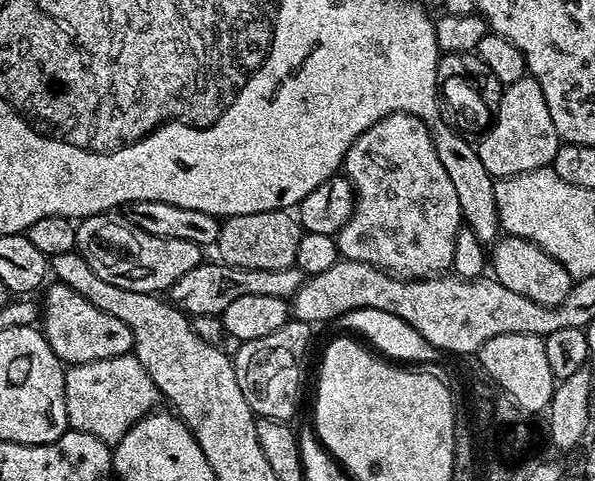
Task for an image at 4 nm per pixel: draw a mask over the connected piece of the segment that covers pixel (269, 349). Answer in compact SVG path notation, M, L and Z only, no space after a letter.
M290 319L278 331L265 335L263 339L250 339L239 346L232 357L232 366L257 417L269 417L275 421L291 422L300 401L300 384L304 381L304 356L312 341L313 326L306 321Z

